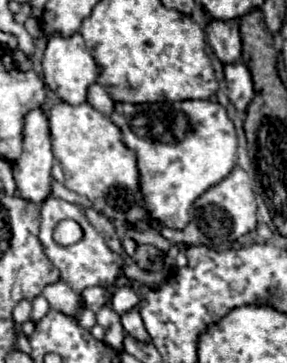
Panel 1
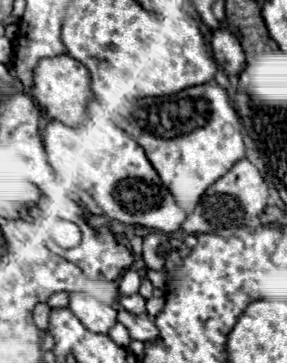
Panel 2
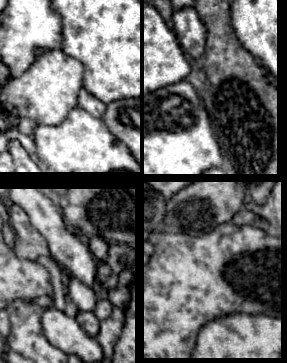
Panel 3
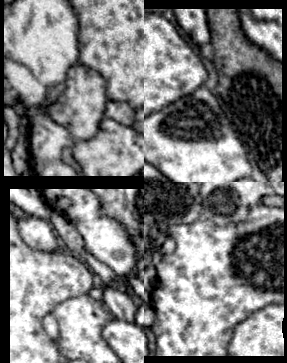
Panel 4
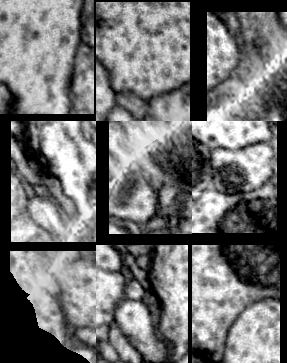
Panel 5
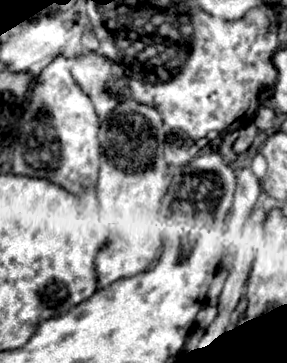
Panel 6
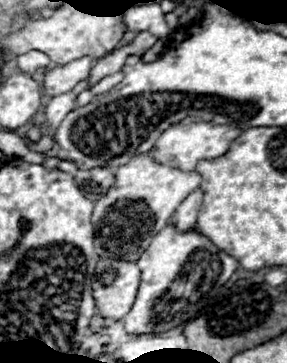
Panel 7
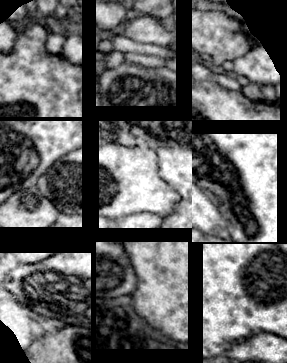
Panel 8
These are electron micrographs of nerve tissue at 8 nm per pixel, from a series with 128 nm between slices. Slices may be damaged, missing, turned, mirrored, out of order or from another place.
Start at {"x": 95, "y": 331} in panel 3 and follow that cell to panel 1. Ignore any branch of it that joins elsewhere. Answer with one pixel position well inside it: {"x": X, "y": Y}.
{"x": 148, "y": 354}

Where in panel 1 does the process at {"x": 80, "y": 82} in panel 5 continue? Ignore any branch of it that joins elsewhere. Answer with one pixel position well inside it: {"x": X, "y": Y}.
{"x": 69, "y": 70}

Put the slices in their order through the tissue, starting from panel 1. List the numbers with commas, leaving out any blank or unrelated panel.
1, 2, 3, 4, 5, 6, 7, 8

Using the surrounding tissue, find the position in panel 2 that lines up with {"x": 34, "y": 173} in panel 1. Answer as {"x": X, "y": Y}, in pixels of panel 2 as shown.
{"x": 31, "y": 189}

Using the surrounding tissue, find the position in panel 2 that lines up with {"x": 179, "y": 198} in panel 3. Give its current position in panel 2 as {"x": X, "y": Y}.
{"x": 211, "y": 195}

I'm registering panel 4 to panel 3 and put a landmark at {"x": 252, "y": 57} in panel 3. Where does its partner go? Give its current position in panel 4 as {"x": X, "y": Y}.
{"x": 265, "y": 60}

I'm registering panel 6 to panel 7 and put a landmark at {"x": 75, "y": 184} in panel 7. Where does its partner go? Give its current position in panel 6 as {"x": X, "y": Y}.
{"x": 191, "y": 138}

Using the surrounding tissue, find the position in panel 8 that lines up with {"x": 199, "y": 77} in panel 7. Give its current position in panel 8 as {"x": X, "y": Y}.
{"x": 249, "y": 170}

